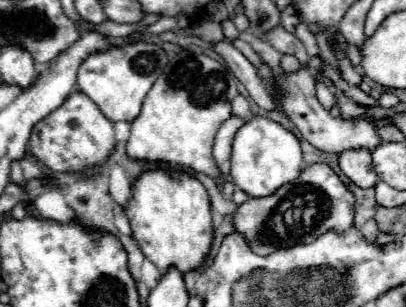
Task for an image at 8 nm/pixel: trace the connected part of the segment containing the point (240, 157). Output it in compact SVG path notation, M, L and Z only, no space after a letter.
M256 115L236 131L236 137L232 143L230 177L250 197L266 197L268 193L274 193L280 185L296 181L302 167L304 167L304 161L302 161L300 141L292 131L284 129L280 123L268 117Z

